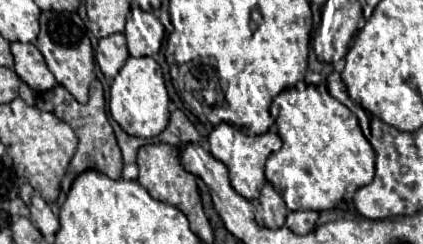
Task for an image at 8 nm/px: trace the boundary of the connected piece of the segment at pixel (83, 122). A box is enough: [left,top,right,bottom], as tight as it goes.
[39,81,123,185]

